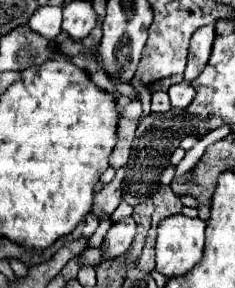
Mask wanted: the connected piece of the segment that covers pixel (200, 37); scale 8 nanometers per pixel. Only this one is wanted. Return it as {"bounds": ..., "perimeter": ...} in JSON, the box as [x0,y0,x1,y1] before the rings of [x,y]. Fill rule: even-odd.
{"bounds":[184,25,214,83],"perimeter":[[[204,25],[204,27],[200,27],[200,31],[196,31],[196,35],[192,35],[184,81],[192,83],[202,73],[202,69],[206,67],[206,63],[210,59],[212,43],[214,43],[214,25]]]}

